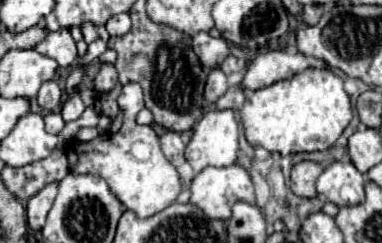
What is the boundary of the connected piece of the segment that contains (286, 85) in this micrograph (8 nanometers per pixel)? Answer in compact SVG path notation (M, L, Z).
M307 68L295 78L275 82L247 96L241 108L245 138L251 146L261 146L281 156L331 148L353 118L351 98L343 90L343 80L331 70Z

